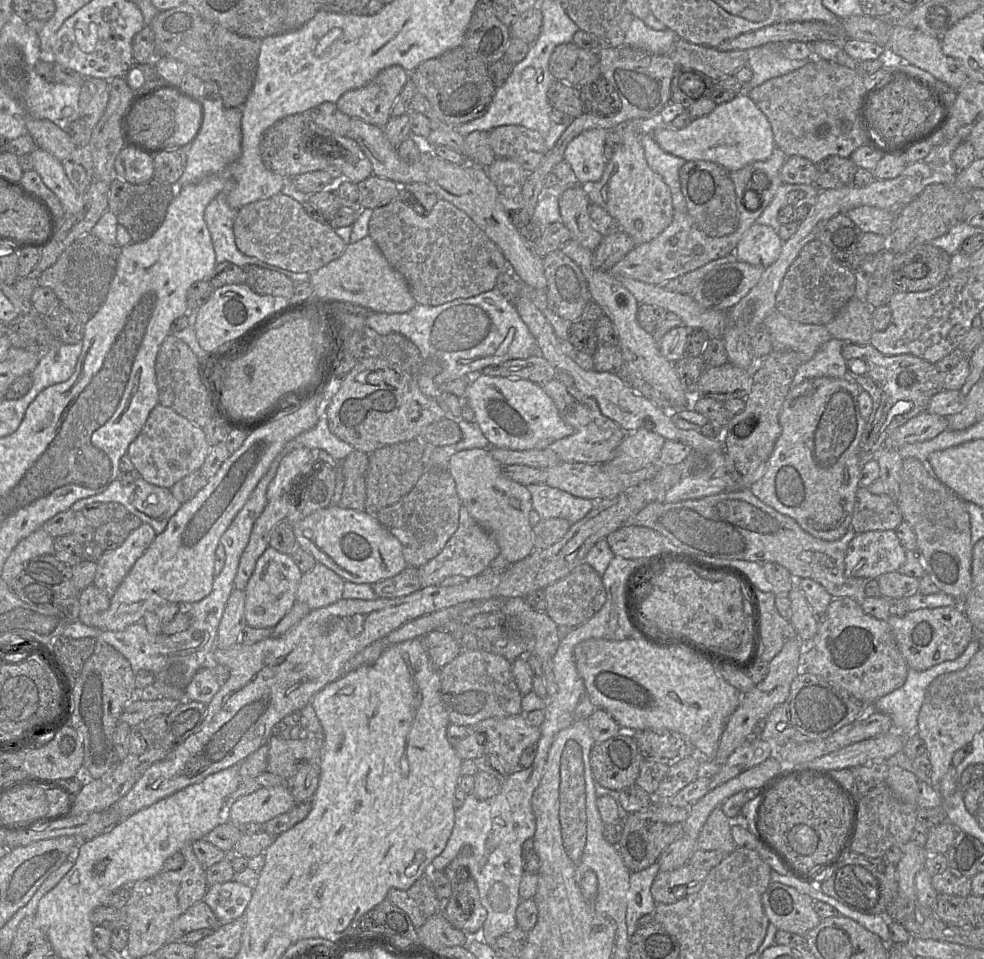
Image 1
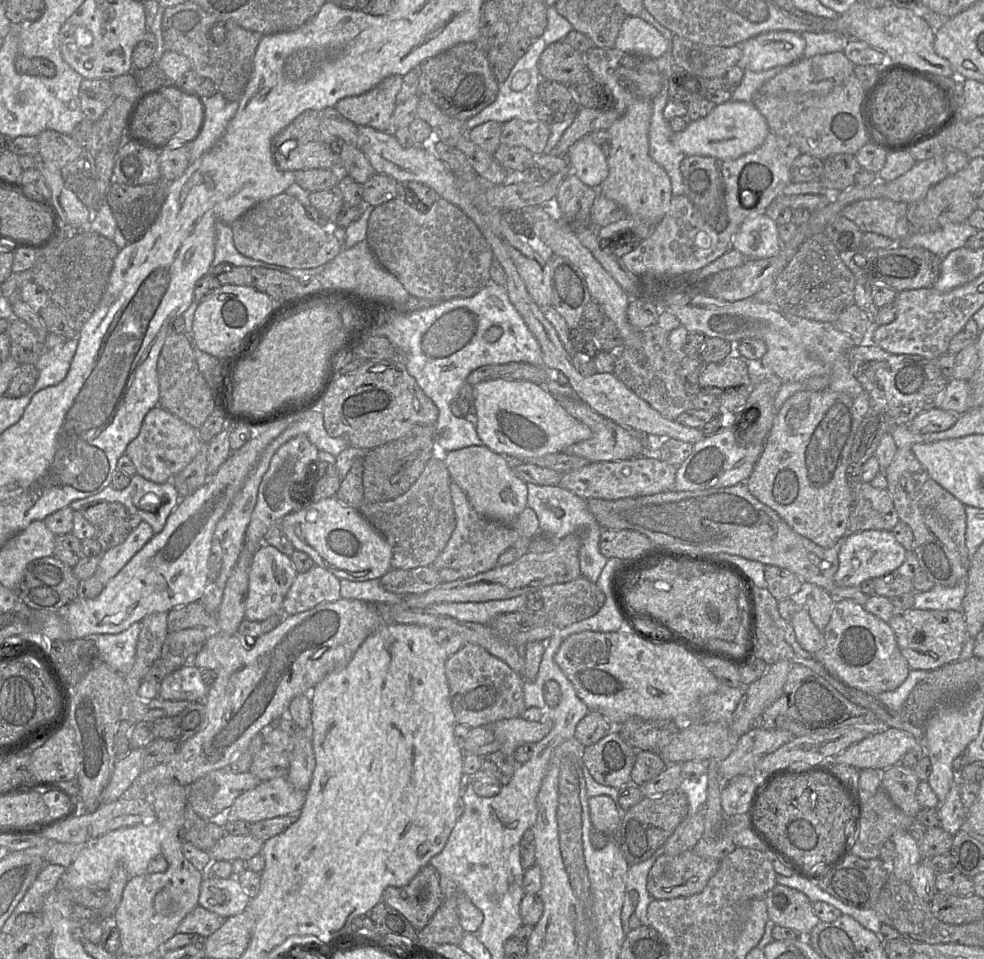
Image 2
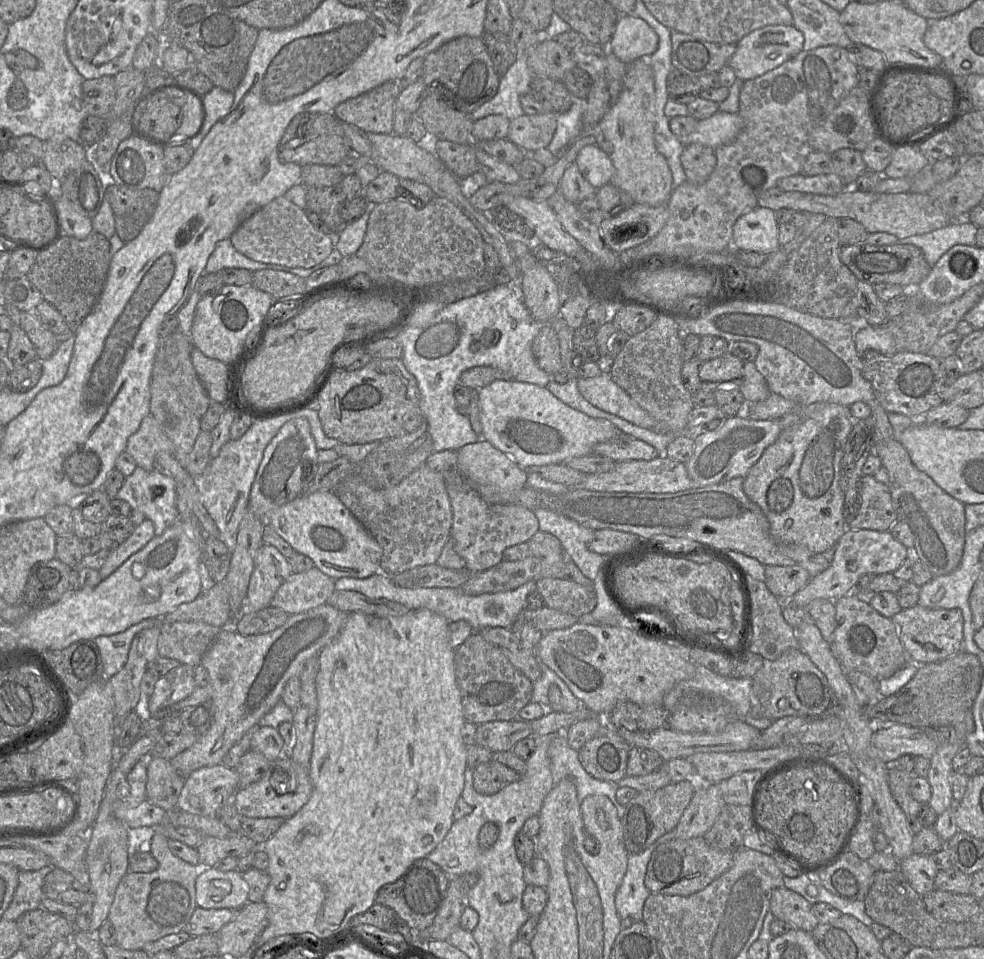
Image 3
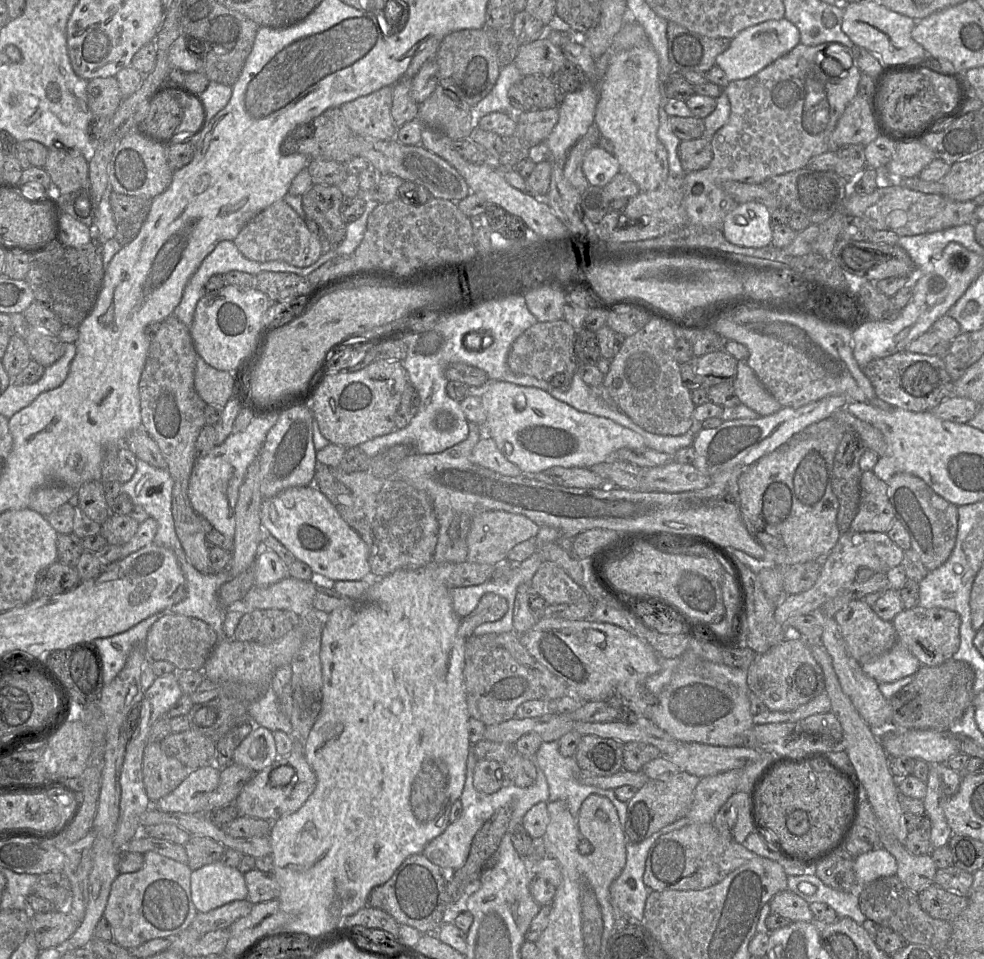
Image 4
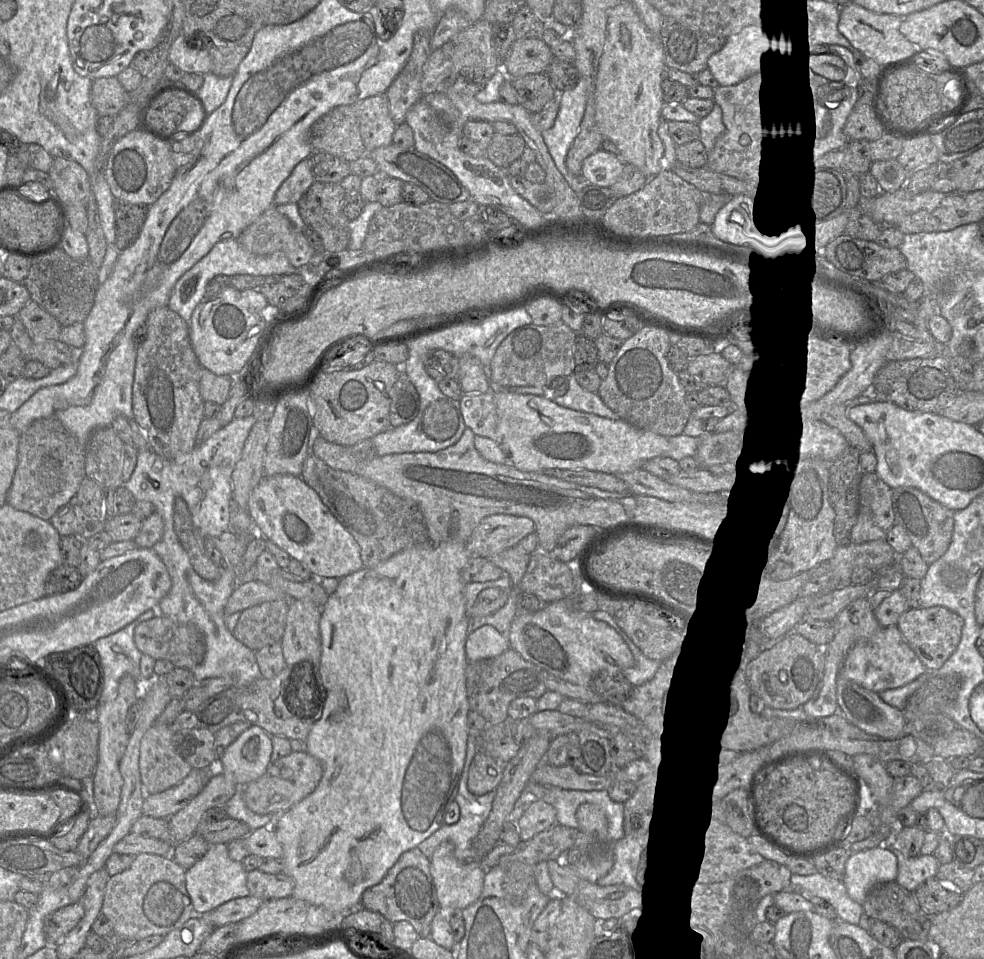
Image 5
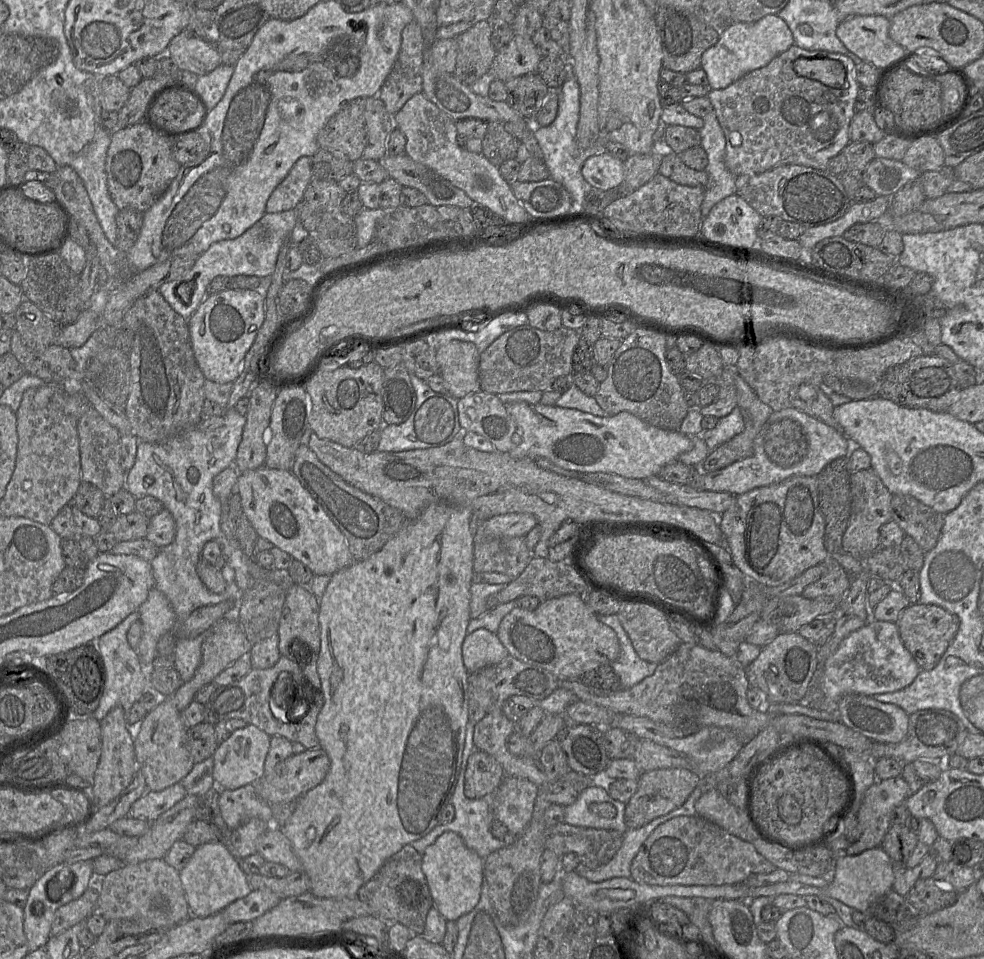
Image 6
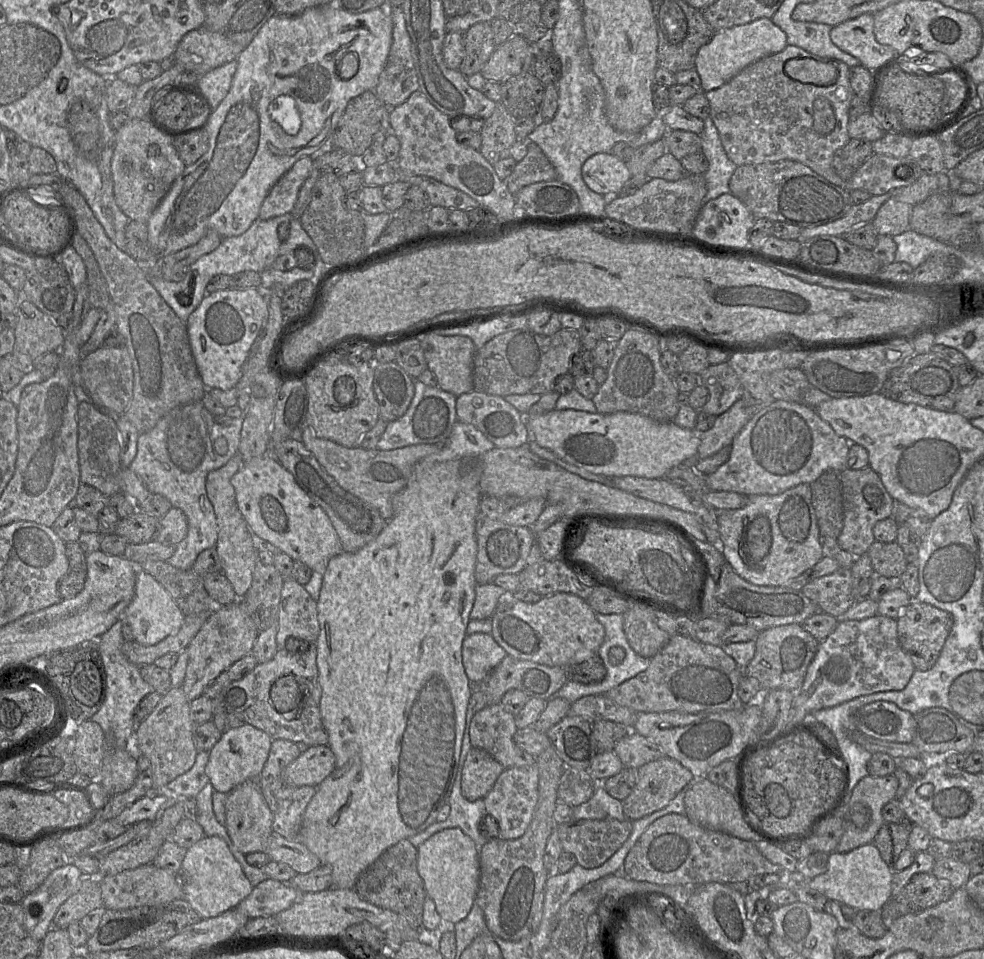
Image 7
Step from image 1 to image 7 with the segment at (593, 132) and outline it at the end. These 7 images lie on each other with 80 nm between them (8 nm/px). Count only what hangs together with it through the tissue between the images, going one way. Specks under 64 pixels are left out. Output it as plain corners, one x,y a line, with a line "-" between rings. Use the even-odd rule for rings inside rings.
611,152
594,154
582,165
586,185
606,199
619,193
631,177
626,162

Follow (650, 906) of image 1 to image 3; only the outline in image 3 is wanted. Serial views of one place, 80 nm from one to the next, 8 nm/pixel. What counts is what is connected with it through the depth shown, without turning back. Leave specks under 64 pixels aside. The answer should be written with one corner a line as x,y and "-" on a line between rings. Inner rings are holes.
655,842
643,852
628,854
628,865
624,878
615,894
615,907
620,919
643,920
643,907
650,891
645,886
645,876
652,853
657,848

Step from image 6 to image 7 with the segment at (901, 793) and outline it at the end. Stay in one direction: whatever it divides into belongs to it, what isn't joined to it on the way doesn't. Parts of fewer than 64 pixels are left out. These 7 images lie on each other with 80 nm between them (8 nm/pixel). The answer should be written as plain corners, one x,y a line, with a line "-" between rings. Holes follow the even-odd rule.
893,774
881,777
869,775
858,782
847,803
847,813
843,821
843,835
835,850
836,852
847,853
873,842
885,823
882,816
883,807
895,799
898,786
899,780

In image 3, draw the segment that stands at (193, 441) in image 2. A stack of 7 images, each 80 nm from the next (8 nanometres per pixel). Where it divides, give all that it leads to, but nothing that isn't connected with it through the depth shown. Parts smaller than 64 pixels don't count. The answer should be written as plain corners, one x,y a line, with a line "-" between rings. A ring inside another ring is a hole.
151,414
144,417
137,432
128,438
126,446
126,451
133,457
136,465
147,471
154,470
154,460
158,453
173,455
173,449
172,441

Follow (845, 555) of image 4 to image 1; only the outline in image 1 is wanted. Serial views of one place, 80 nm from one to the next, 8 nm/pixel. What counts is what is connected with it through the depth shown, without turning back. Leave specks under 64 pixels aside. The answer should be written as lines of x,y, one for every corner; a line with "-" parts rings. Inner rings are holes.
895,530
858,533
847,548
846,575
876,579
899,570
906,560
906,553

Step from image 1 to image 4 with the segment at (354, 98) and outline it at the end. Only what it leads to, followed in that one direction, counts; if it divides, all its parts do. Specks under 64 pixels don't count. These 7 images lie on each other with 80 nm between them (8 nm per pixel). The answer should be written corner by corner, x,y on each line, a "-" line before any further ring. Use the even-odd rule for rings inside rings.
385,86
369,95
340,106
351,130
362,138
393,140
397,132
391,117
393,86

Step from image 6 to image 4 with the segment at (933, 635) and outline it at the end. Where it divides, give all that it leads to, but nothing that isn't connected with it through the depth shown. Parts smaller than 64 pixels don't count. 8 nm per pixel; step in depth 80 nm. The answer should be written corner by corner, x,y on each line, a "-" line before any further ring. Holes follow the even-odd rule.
945,608
904,609
892,620
897,632
898,642
909,649
922,666
935,666
950,660
960,646
961,617

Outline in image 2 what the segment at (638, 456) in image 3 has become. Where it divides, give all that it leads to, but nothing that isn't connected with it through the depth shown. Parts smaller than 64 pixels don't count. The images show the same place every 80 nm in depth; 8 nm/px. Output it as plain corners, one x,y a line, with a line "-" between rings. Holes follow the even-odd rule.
556,397
561,406
575,419
587,425
592,432
590,438
568,446
564,452
588,459
590,462
618,461
641,456
644,445
639,437
632,435
622,426
600,415
580,399

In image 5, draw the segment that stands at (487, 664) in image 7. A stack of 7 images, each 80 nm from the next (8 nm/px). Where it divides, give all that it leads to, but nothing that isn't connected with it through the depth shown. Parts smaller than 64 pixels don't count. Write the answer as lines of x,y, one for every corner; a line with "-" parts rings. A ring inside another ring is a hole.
485,625
467,634
465,653
468,662
473,662
499,656
509,648
507,634

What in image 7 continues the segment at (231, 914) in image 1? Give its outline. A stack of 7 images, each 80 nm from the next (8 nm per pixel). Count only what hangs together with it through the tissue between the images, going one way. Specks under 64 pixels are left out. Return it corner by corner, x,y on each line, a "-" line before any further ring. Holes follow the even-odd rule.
204,836
187,848
180,870
183,899
201,919
212,918
235,908
252,891
253,886
226,842
218,836

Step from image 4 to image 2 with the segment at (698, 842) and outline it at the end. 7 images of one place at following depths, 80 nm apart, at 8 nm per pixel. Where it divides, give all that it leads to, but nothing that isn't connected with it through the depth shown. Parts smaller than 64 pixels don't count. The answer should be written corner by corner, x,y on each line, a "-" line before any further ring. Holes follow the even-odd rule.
687,850
677,856
661,855
651,867
647,877
647,890
657,900
689,897
704,890
719,869
720,861
697,856

